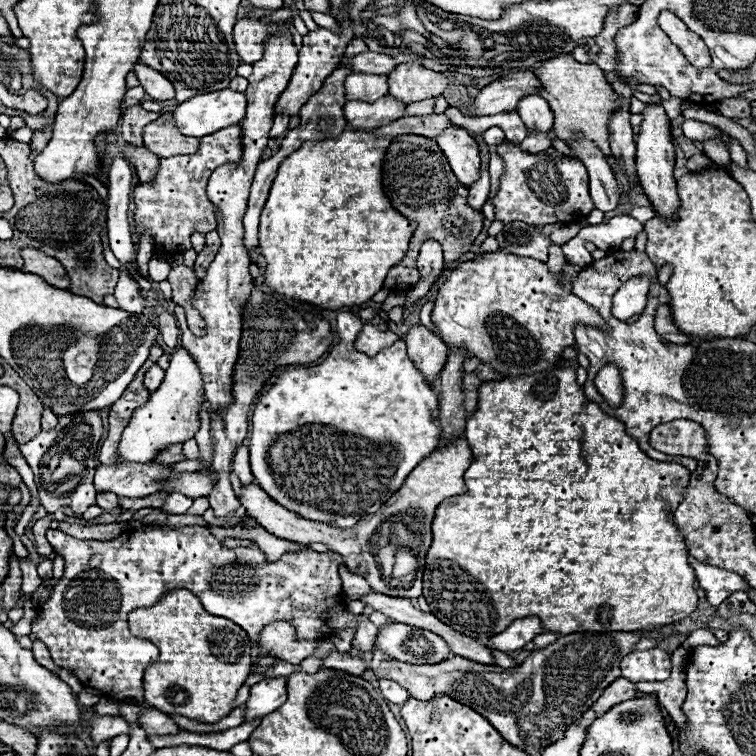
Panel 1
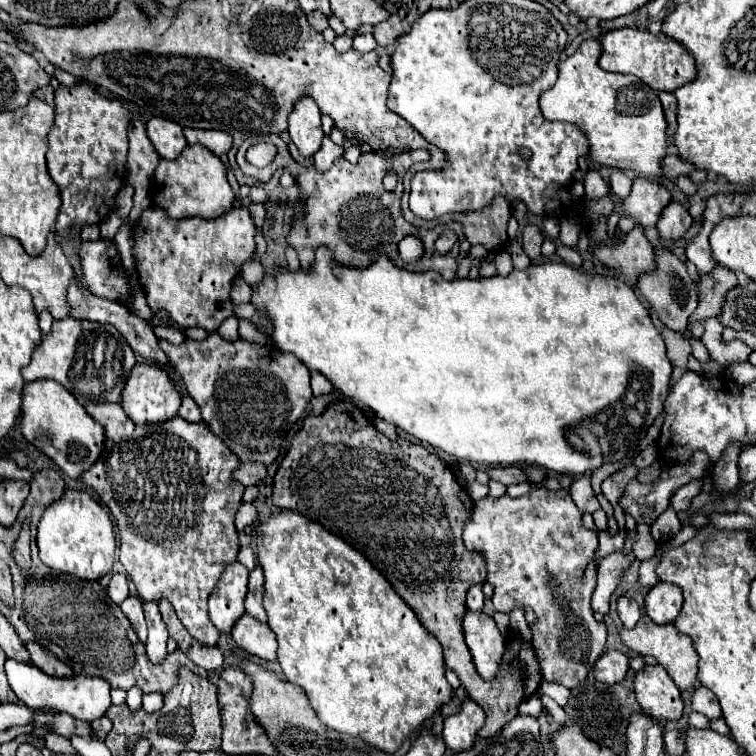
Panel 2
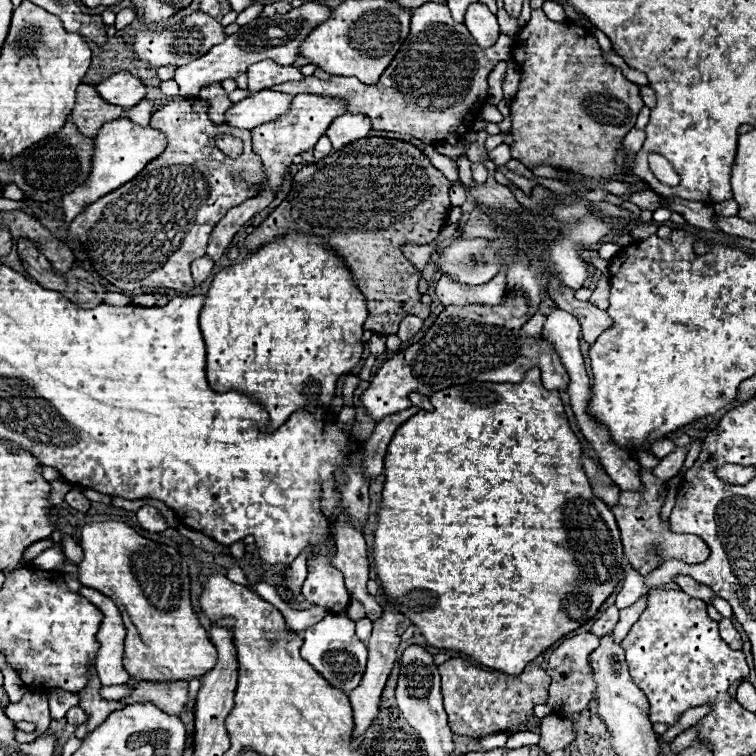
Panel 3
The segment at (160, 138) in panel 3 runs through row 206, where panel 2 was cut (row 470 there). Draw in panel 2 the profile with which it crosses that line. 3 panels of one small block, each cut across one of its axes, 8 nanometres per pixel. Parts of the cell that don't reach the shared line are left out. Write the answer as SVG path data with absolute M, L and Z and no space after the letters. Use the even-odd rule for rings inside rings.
M34 380L22 390L22 408L20 408L20 432L54 460L70 478L78 478L86 472L102 452L104 428L94 422L94 418L84 412L84 406L58 382L54 380Z

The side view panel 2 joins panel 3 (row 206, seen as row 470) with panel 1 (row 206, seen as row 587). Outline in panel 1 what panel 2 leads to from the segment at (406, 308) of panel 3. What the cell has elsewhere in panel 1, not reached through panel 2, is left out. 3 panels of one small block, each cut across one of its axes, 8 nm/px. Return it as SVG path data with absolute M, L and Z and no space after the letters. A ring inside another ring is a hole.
M402 134L396 136L386 152L384 166L382 166L382 186L390 200L390 204L408 220L414 220L418 228L410 240L410 248L402 262L398 262L386 276L384 288L412 288L420 282L416 278L416 256L424 240L438 240L444 250L446 266L458 262L462 254L468 254L476 236L484 228L484 214L480 210L472 210L468 206L468 190L458 182L454 176L446 156L438 148L436 140Z

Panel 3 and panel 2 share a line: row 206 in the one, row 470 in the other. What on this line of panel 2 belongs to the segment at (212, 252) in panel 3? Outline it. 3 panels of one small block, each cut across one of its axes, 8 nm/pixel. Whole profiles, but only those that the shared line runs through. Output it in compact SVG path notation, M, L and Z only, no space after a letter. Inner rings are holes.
M242 464L232 472L232 478L238 480L242 486L254 486L256 482L264 480L266 476L266 466L262 464Z

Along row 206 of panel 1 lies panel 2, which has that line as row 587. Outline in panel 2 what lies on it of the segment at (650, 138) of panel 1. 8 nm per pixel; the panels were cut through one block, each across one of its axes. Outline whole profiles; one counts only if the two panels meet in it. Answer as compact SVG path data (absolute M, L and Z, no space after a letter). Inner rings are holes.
M658 582L646 594L644 610L656 624L672 624L676 620L676 616L680 614L682 602L684 602L684 596L678 586Z

